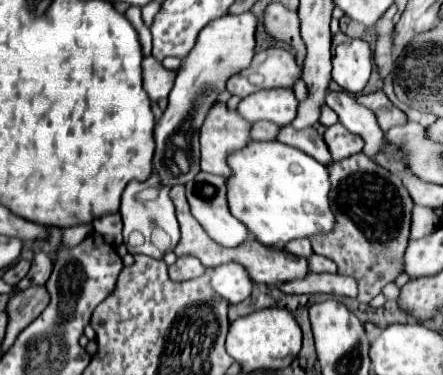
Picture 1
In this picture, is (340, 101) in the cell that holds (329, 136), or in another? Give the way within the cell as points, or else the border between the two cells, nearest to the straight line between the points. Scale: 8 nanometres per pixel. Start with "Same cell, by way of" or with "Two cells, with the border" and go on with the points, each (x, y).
Two cells, with the border (339, 122), (350, 133), (353, 133), (353, 136), (361, 137), (364, 140), (363, 152)

